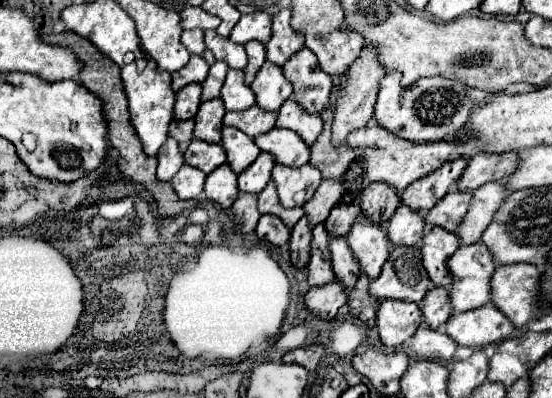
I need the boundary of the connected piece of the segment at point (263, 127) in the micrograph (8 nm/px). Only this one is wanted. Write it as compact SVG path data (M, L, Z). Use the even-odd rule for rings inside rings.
M251 106L243 112L225 112L223 124L239 128L247 136L255 138L255 136L265 134L271 128L275 128L275 116L277 116L277 112L263 112L259 106Z

